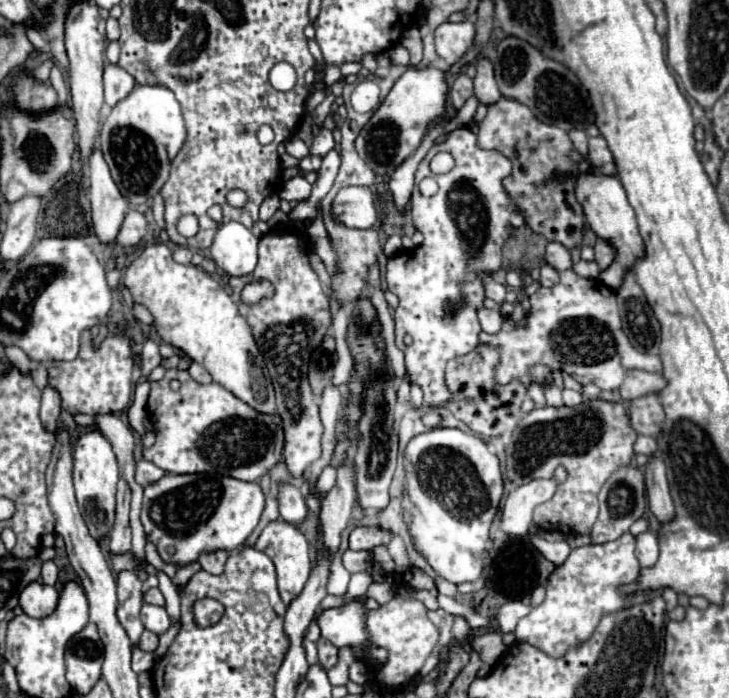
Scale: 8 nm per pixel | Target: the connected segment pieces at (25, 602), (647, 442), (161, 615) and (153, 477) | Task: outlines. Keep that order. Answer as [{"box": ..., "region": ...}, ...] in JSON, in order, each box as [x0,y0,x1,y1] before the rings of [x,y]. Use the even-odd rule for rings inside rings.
[{"box":[19,581,59,619],"region":[[[37,581],[27,585],[27,589],[23,589],[23,593],[19,595],[19,605],[23,613],[35,619],[51,615],[57,607],[57,601],[59,601],[59,591],[55,587],[41,585]]]},{"box":[635,435,657,455],"region":[[[639,435],[637,441],[635,441],[635,453],[645,453],[645,455],[653,455],[657,451],[657,441],[655,437],[645,437],[645,435]]]},{"box":[141,603,169,633],"region":[[[145,603],[143,607],[141,607],[141,621],[143,621],[143,625],[145,625],[145,629],[149,629],[149,631],[153,631],[153,633],[163,633],[163,631],[167,631],[169,629],[169,615],[167,615],[167,611],[163,609],[163,607],[157,607],[157,605],[149,605],[149,603]]]},{"box":[135,459,167,487],"region":[[[139,459],[137,461],[137,473],[135,473],[135,481],[145,487],[145,485],[151,485],[155,481],[159,481],[163,475],[167,475],[167,471],[159,469],[157,465],[153,465],[151,461],[145,461],[145,459]]]}]

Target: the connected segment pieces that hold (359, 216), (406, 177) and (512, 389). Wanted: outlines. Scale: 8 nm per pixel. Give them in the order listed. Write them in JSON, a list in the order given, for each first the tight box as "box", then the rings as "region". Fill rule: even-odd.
[{"box":[333,187,377,229],"region":[[[345,187],[333,201],[333,215],[339,223],[355,229],[369,229],[377,221],[375,195],[369,187]]]},{"box":[389,123,443,209],"region":[[[435,123],[429,133],[425,135],[425,139],[421,141],[419,149],[407,157],[407,161],[403,161],[403,165],[399,165],[399,169],[395,169],[395,173],[391,173],[391,179],[389,179],[389,189],[393,193],[393,199],[397,203],[399,209],[405,209],[409,197],[411,197],[411,191],[413,191],[413,175],[419,167],[419,161],[427,155],[427,151],[433,147],[435,139],[441,135],[443,131],[443,125],[441,123]]]},{"box":[445,345,527,437],"region":[[[479,345],[471,353],[449,361],[445,371],[447,387],[455,399],[445,403],[445,407],[481,437],[497,437],[507,431],[511,433],[523,417],[521,403],[527,397],[527,387],[521,381],[499,385],[495,381],[495,365],[499,365],[499,349],[491,349],[491,345]]]}]

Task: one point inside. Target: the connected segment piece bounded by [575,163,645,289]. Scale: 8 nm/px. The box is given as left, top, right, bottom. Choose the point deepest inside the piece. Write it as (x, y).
(609, 215)

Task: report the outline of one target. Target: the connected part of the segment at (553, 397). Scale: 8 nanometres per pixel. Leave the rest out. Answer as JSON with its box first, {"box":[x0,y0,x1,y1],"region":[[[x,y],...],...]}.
{"box":[543,381,563,407],"region":[[[547,381],[547,385],[543,385],[543,391],[545,391],[547,405],[551,405],[551,407],[561,407],[561,405],[563,405],[563,399],[561,399],[561,389],[559,389],[555,383]]]}

